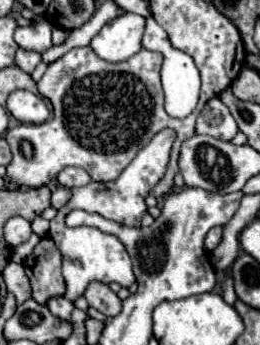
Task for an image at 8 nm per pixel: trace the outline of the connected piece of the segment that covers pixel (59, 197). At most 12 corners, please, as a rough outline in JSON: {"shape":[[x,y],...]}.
{"shape":[[57,187],[51,195],[51,205],[55,209],[69,201],[71,189]]}

